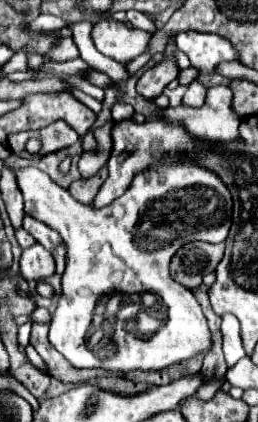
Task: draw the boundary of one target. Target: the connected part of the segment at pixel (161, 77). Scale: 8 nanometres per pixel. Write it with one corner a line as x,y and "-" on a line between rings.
174,37
170,39
170,43
168,43
168,47
166,47
166,57
168,57
168,59
162,61
162,63
158,63
156,67
146,69
146,71
142,73
142,77
138,79
138,83
136,83
136,91
138,91
148,103
150,103
154,97
162,95
164,87
176,77
178,67
176,67
176,59
174,59
172,51
176,51

